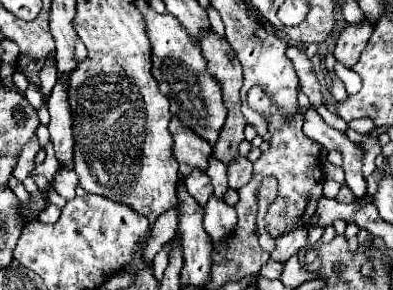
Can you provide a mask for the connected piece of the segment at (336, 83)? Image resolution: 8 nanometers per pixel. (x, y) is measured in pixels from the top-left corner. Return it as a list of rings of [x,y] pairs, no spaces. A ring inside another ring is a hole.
[[[330,71],[328,72],[328,75],[332,80],[331,94],[333,95],[337,102],[344,101],[348,97],[345,85],[338,78],[335,72]]]

